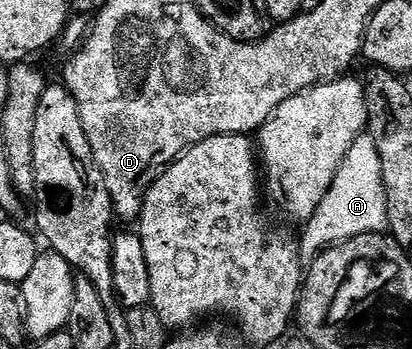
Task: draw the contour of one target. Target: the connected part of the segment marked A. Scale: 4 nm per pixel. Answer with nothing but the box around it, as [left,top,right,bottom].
[299,132,388,260]

